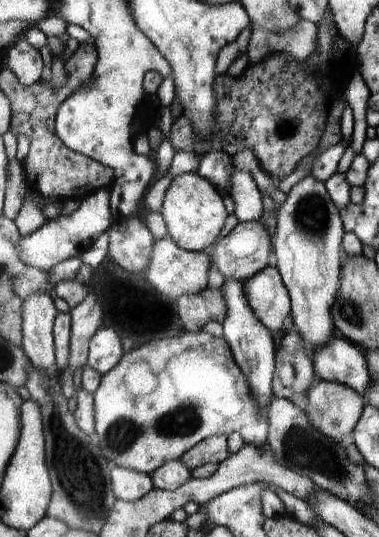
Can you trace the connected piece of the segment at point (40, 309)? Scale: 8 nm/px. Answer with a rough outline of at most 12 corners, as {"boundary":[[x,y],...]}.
{"boundary":[[49,294],[21,306],[22,345],[35,368],[60,377],[58,318]]}

